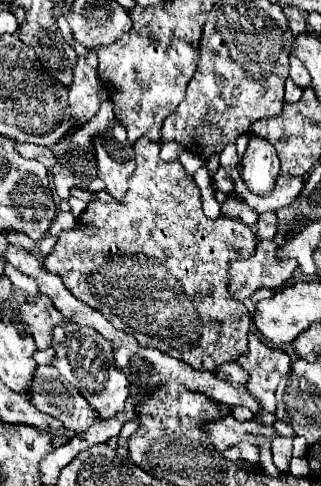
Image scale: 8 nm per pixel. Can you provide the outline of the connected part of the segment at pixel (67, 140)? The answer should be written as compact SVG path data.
M106 100L100 104L100 112L88 124L76 128L74 132L64 134L56 144L48 146L52 152L56 152L56 160L60 160L56 168L50 168L50 178L62 200L70 198L72 188L84 188L88 182L96 178L96 152L92 152L92 136L100 136L100 132L106 132L108 128L112 128L112 120L114 120L112 102Z

